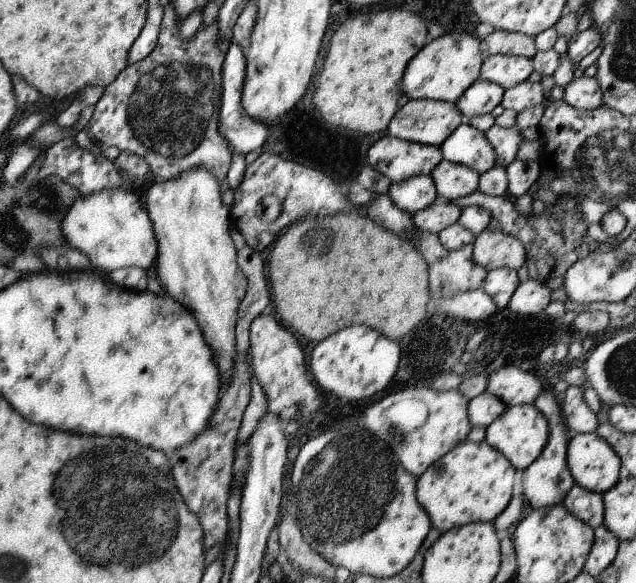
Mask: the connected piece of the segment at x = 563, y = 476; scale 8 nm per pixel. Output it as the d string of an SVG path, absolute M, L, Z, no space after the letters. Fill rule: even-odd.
M544 390L533 403L546 414L550 433L542 453L538 455L538 459L532 462L532 465L529 465L524 470L522 475L523 493L528 510L554 507L555 505L562 504L565 501L565 495L575 484L567 464L567 450L569 447L568 439L566 439L567 425L564 422L564 417L562 416L561 409L558 407L555 396L555 393Z

